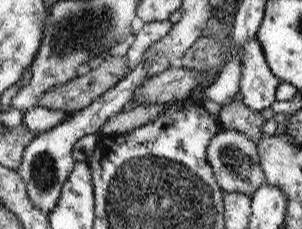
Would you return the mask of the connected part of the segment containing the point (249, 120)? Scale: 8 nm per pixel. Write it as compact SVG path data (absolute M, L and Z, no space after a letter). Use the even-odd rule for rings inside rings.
M234 97L230 103L224 103L219 112L224 129L236 129L246 133L252 140L259 141L266 136L262 126L266 121L258 111L250 109L240 97Z

